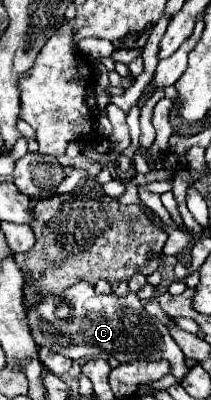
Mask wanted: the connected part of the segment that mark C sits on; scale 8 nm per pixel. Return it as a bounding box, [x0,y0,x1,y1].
[29,281,189,381]

